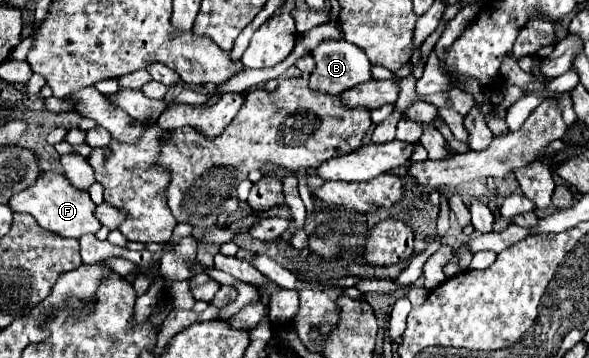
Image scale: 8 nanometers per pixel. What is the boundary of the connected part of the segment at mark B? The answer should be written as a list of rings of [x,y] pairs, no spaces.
[[[322,41],[316,49],[310,51],[316,67],[310,75],[310,87],[316,91],[328,91],[330,95],[340,95],[358,83],[370,81],[368,57],[356,45],[340,41]]]

